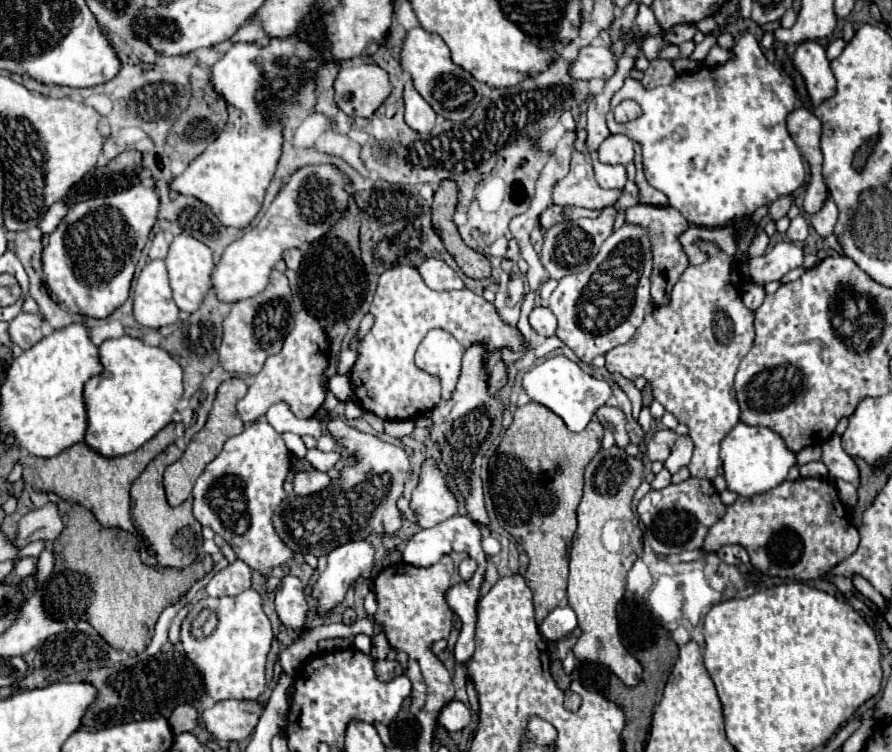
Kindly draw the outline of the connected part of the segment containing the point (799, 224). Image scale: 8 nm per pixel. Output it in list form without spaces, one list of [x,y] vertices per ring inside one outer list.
[[[798,215],[796,219],[792,219],[786,235],[788,235],[788,239],[794,241],[794,243],[804,241],[804,239],[808,237],[808,223],[806,223],[806,219],[804,219],[802,215]]]

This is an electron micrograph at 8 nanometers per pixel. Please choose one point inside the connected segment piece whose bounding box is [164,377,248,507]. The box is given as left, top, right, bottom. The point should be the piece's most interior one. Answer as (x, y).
(223, 422)

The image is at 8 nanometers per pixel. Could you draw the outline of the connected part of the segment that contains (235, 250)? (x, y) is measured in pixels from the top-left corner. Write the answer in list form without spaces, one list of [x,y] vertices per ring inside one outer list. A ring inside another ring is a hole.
[[[308,165],[296,171],[286,187],[276,195],[260,223],[224,249],[210,277],[218,301],[236,303],[264,291],[268,285],[268,275],[282,259],[284,249],[298,247],[302,239],[320,239],[342,217],[350,199],[346,185],[348,179],[334,165]]]

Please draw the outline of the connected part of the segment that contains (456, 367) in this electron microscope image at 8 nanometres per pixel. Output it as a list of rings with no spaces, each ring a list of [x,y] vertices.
[[[432,329],[416,351],[416,365],[440,379],[444,401],[450,399],[458,383],[462,353],[462,345],[444,329]]]

